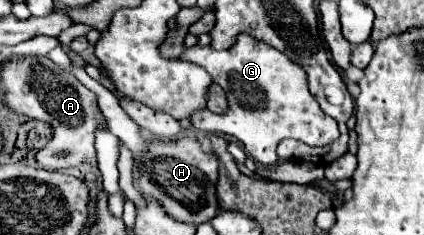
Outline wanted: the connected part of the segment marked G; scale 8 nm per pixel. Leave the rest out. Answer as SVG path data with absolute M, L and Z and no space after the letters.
M239 35L231 51L211 51L211 47L193 45L181 53L181 59L203 67L211 73L213 83L221 85L227 95L227 111L213 113L207 108L197 109L191 115L195 129L205 133L231 135L245 145L245 153L261 165L277 163L277 145L283 139L299 139L313 147L323 147L339 137L337 123L325 115L309 93L305 71L287 59L281 51L267 47L259 39Z

